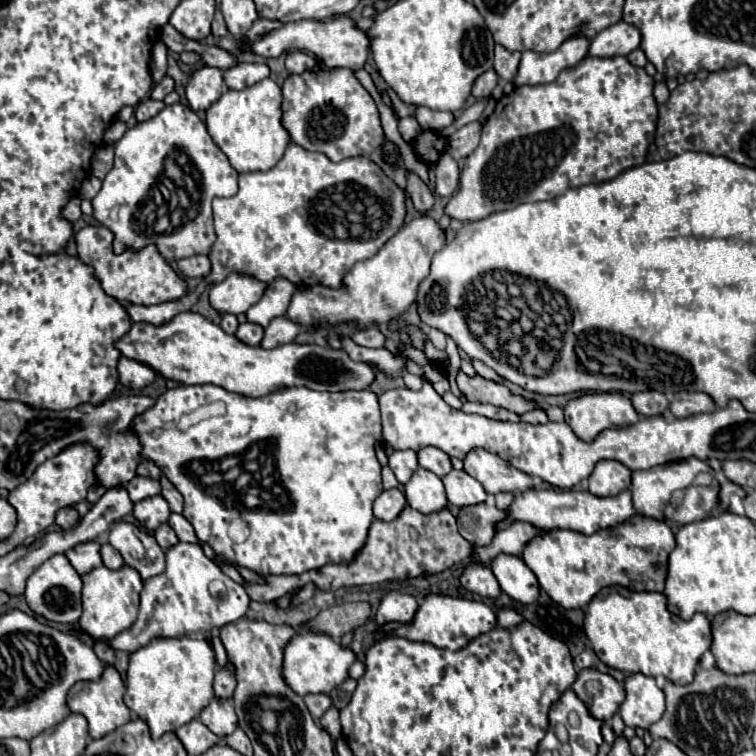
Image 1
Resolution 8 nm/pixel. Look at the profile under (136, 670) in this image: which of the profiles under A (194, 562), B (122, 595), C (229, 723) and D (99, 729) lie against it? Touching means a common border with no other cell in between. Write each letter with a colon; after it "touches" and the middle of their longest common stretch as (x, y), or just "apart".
A: touches (165, 637)
B: apart
C: touches (205, 706)
D: touches (124, 701)

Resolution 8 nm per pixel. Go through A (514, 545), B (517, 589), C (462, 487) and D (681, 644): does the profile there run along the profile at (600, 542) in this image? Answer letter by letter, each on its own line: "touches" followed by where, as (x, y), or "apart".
A: touches (529, 540)
B: touches (531, 571)
C: apart
D: touches (643, 590)

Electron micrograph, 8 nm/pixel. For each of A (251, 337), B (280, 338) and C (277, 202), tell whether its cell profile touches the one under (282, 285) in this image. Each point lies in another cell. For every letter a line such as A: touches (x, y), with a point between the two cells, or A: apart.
A: touches (256, 323)
B: touches (272, 319)
C: touches (285, 279)

